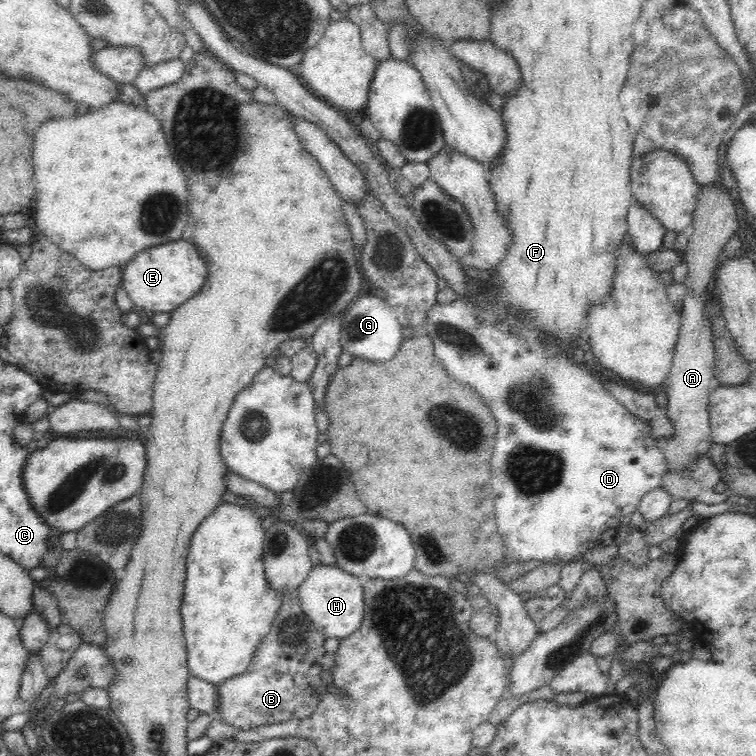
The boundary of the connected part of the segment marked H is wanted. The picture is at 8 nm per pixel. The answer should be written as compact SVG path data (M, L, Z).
M316 564L297 592L301 609L325 637L343 639L360 626L364 614L363 586L357 576L348 574L338 565Z

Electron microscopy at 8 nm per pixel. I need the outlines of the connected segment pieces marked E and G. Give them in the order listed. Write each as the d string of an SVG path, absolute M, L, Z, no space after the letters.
M176 240L170 244L158 244L156 248L148 248L138 252L130 262L122 266L121 287L134 302L133 310L142 313L170 313L179 308L192 296L196 296L208 276L206 264L200 260L200 254L192 244L184 240Z
M361 296L358 301L344 311L343 328L340 332L340 344L346 352L376 362L390 360L403 341L403 328L392 307L376 296Z

